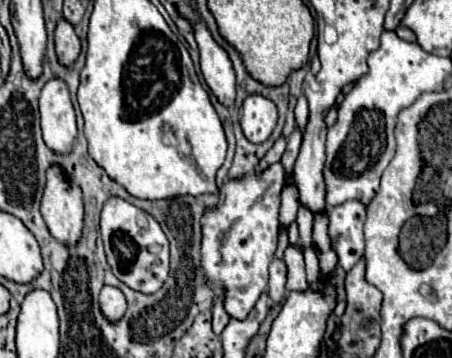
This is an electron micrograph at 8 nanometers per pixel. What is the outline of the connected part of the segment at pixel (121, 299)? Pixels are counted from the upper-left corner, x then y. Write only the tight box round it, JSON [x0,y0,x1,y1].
[99,286,127,322]

